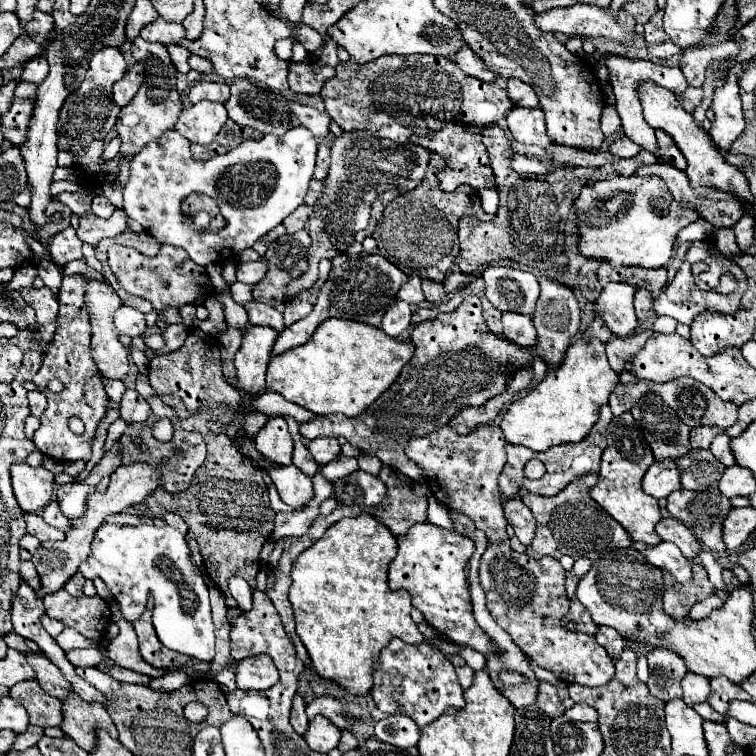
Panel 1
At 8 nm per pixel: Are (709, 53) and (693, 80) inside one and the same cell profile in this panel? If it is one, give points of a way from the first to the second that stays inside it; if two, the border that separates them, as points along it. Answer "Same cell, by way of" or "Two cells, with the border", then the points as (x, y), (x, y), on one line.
Same cell, by way of (701, 72), (696, 82)

